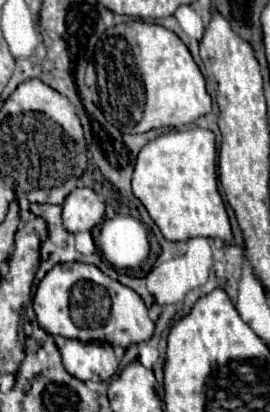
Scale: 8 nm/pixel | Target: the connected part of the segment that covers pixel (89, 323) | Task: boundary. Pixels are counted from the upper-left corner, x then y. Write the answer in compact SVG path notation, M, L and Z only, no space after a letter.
M57 264L49 273L51 275L39 281L33 297L37 323L49 335L79 341L105 341L121 347L151 339L155 323L149 319L143 299L133 289L107 277L95 265Z

